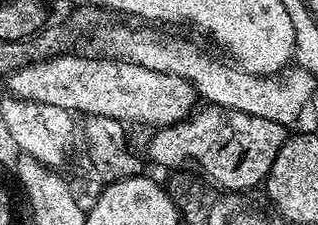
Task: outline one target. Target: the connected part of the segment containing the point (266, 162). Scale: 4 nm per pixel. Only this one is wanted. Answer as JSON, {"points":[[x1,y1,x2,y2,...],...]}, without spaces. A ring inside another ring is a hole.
{"points":[[216,105,202,108,191,113,180,123,159,128,155,132,158,134,150,141,151,159,166,169,174,169,170,171,181,170,181,165,190,165,195,161,202,168,202,177,222,191,250,191,253,185,261,186,270,174,276,155,280,155,280,147,284,147,288,136,287,126,257,115,244,114,243,111,222,109]]}

